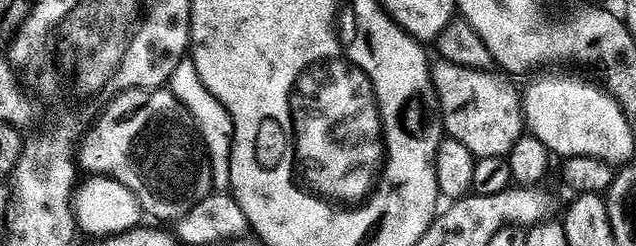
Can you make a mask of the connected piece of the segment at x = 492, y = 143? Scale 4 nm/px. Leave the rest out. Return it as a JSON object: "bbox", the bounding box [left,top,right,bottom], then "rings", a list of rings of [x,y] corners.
{"bbox":[430,60,525,159],"rings":[[[436,60],[430,66],[430,86],[440,101],[447,137],[462,144],[477,159],[504,158],[525,133],[522,98],[503,73],[471,70]]]}

